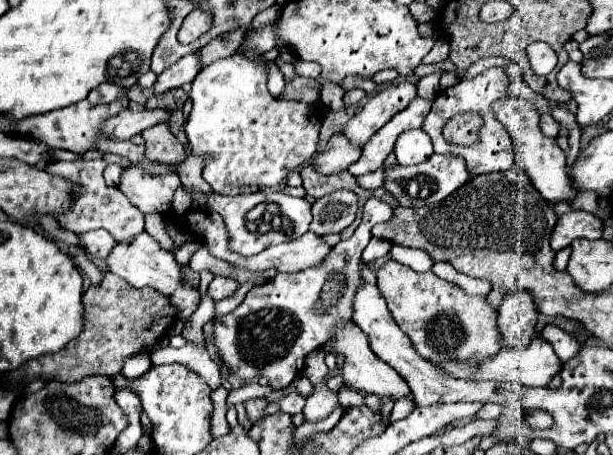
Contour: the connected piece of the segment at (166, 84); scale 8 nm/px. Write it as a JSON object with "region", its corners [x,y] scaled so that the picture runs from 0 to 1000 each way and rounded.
{"region":[[[308,116],[256,169],[250,200],[259,209],[259,204],[269,204],[269,200],[299,191],[302,182],[312,182],[315,169],[325,165],[328,152],[331,152],[331,143],[328,143],[328,130],[325,130],[325,116]]]}

